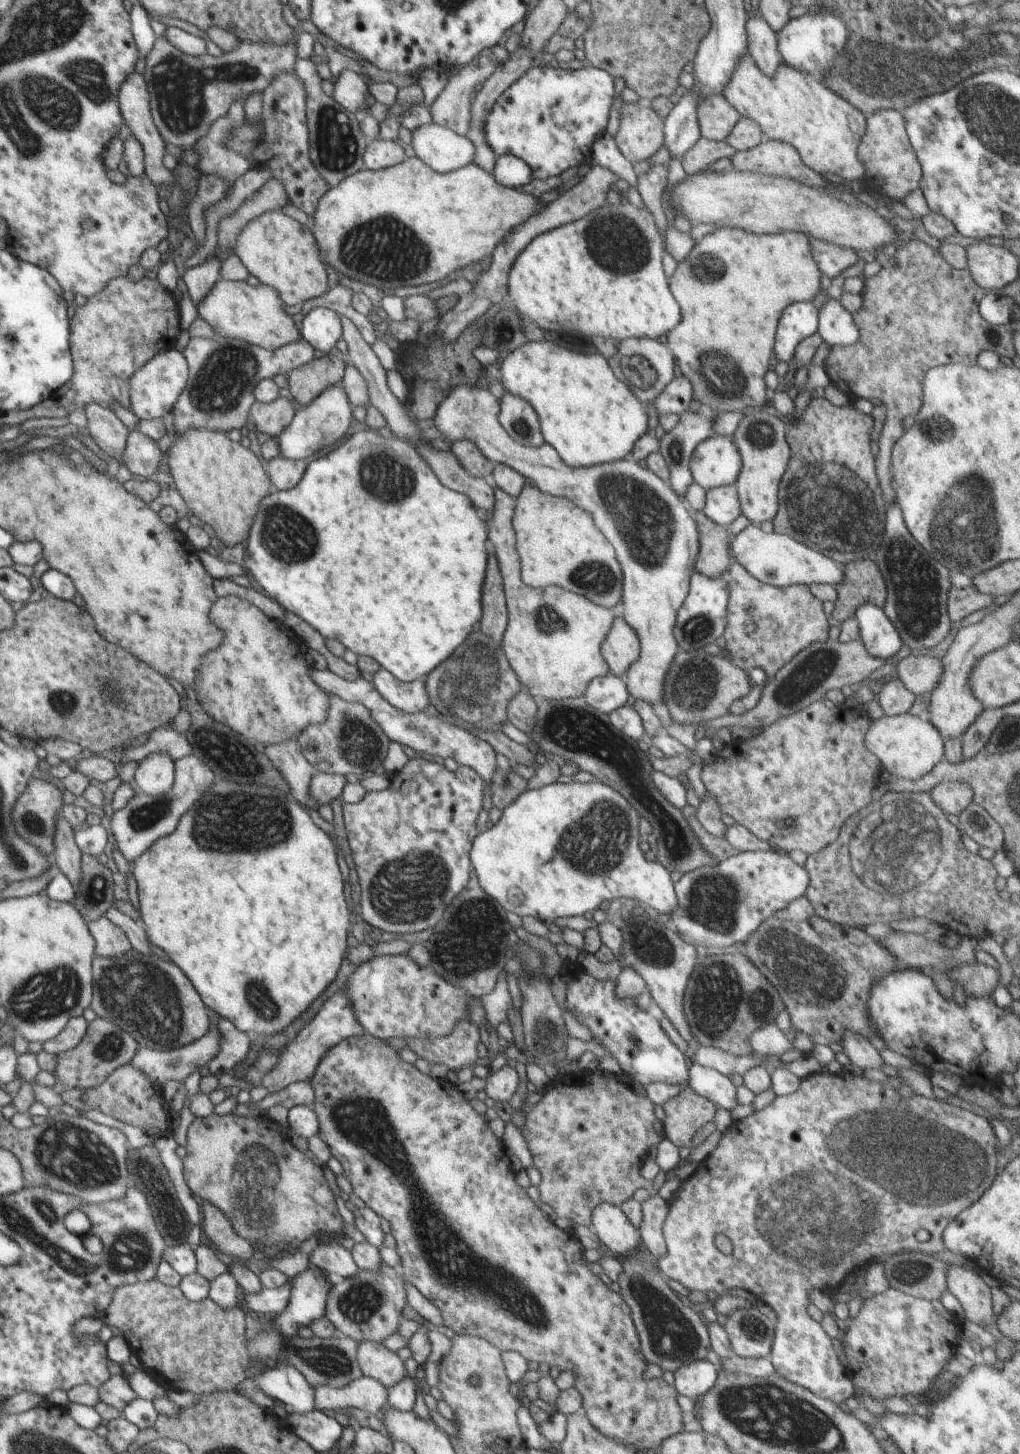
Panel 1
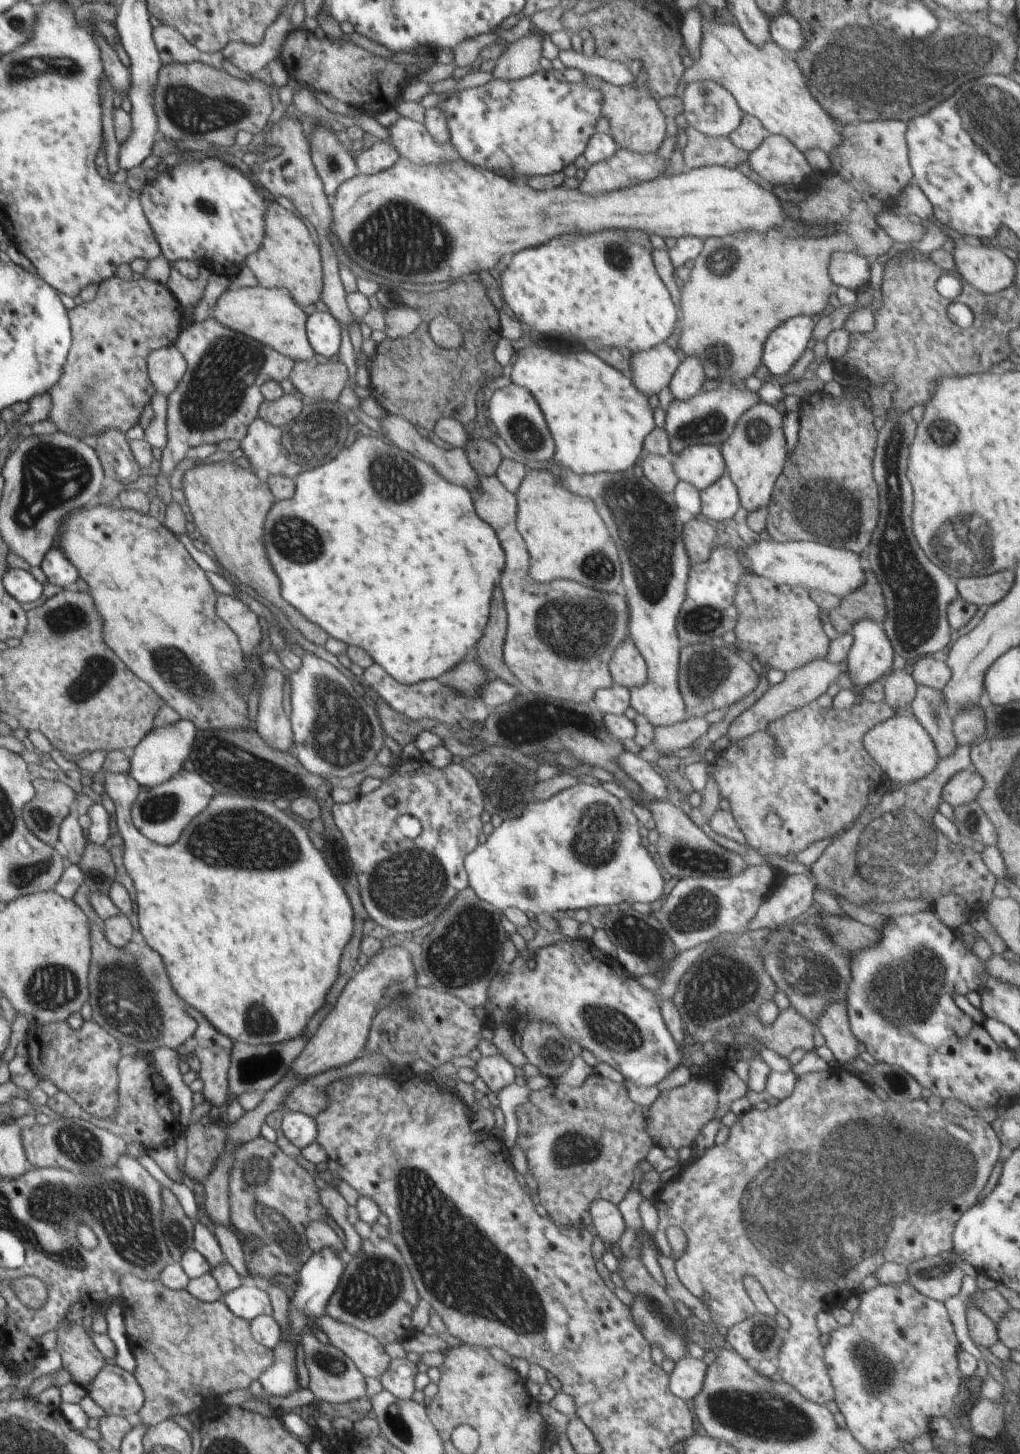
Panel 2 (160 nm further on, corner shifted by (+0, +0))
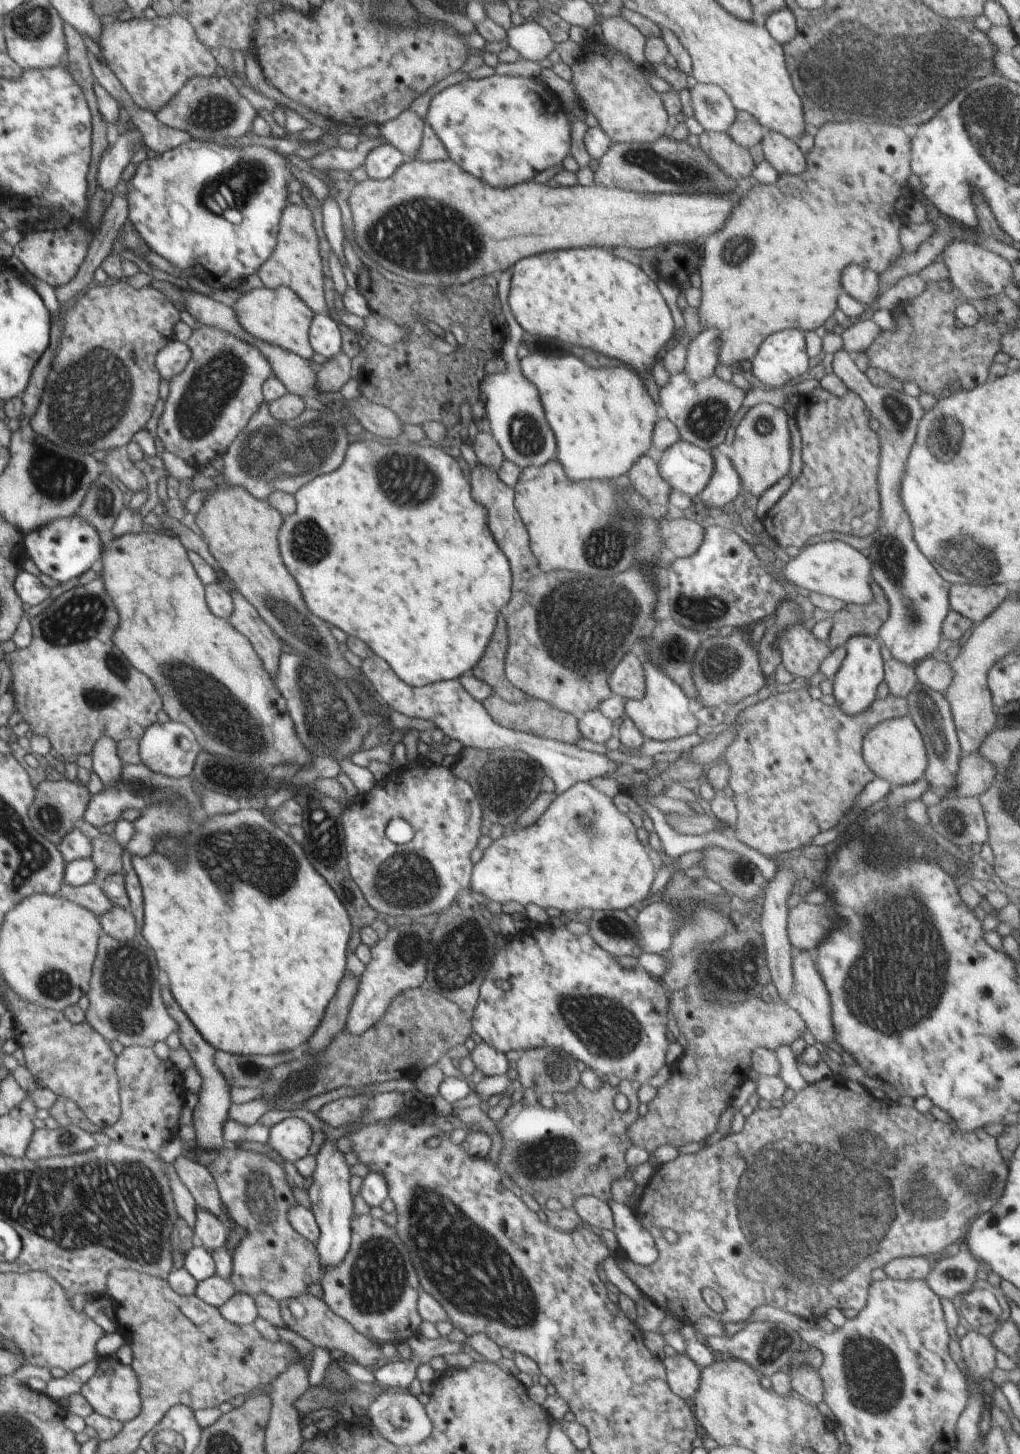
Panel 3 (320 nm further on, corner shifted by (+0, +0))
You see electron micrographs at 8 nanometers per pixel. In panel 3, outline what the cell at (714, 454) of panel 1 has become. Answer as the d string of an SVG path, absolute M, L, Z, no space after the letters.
M680 440L663 450L657 467L672 490L682 491L694 498L707 487L715 460L710 451Z

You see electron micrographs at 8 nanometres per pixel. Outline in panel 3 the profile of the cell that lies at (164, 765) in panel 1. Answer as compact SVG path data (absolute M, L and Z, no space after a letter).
M168 721L150 725L139 739L141 762L150 770L169 777L180 778L192 774L195 758L200 754L201 746L195 734L184 723Z

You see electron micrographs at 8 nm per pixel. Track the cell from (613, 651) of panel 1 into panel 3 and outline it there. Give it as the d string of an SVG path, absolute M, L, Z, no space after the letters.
M634 652L628 653L611 672L608 684L614 695L638 700L645 695L643 662Z

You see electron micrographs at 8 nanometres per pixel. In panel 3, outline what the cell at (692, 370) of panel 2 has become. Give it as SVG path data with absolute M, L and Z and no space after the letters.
M714 327L702 329L696 339L689 342L684 372L696 382L708 378L720 363L720 352L719 330Z

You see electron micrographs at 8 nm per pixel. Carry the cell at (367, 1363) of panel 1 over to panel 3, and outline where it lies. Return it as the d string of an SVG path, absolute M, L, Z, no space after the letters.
M304 1293L294 1298L284 1299L279 1302L282 1320L286 1327L303 1336L313 1346L322 1346L330 1350L346 1352L347 1359L354 1364L360 1364L367 1369L382 1357L382 1350L374 1340L360 1334L351 1324L341 1316L333 1313L323 1298L318 1295Z

